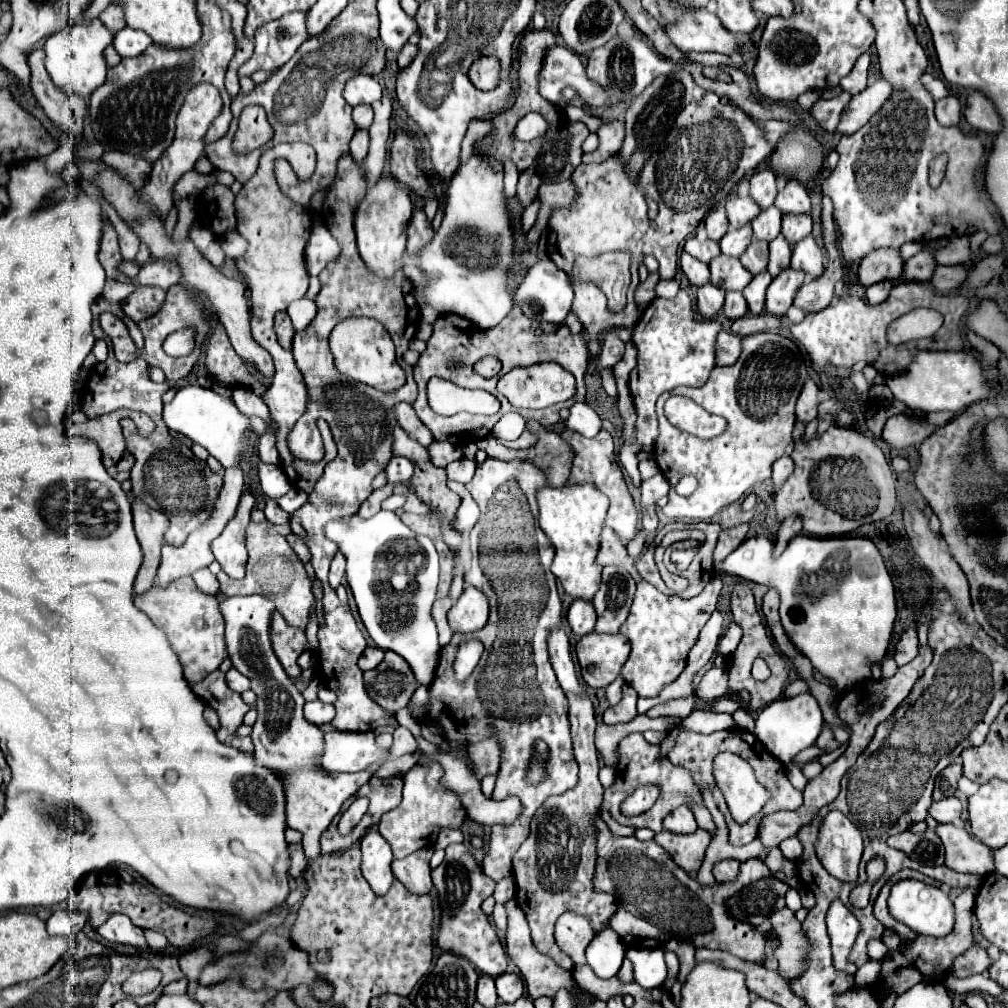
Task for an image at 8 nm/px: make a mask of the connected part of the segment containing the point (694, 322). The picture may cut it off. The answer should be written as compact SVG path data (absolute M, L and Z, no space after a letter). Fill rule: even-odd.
M679 289L675 299L657 297L649 303L633 329L633 343L637 347L637 367L629 375L629 391L637 409L633 443L641 447L655 445L659 437L655 401L663 391L671 391L679 385L701 387L709 379L717 367L715 341L719 333L721 325L715 319L701 319L685 289Z

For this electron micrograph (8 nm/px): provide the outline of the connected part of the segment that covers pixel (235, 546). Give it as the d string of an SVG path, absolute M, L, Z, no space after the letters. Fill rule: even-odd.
M245 491L237 507L237 515L227 523L225 531L211 543L215 561L219 561L219 565L231 579L245 577L245 563L247 563L245 527L249 523L253 505L255 505L255 495L251 491Z

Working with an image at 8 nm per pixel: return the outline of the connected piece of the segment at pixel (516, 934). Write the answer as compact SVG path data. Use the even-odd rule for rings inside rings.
M509 901L507 903L507 915L509 915L509 925L507 925L507 953L511 957L511 961L519 967L525 983L527 983L527 993L531 999L537 999L537 997L551 997L561 989L561 987L567 987L567 989L575 989L575 979L573 979L573 973L571 971L565 971L561 969L549 955L541 953L537 947L533 947L535 943L531 941L531 929L529 929L529 923L525 919L525 913L519 909L519 905L515 901Z

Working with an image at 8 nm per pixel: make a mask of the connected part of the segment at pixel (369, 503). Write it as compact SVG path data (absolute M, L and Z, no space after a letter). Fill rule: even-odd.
M391 484L381 487L381 489L375 489L375 491L369 495L369 499L361 505L361 509L359 509L357 515L363 517L363 519L375 515L375 513L381 509L381 503L383 503L389 495L393 495L393 489L395 489L395 485Z

